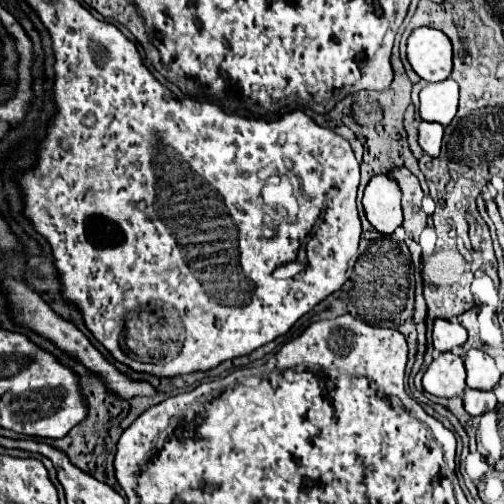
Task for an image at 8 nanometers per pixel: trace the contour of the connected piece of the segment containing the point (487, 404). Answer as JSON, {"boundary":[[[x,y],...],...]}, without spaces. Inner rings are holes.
{"boundary":[[[465,389],[463,393],[463,403],[465,403],[465,411],[469,415],[483,415],[489,409],[497,407],[497,399],[493,395],[493,391],[477,391],[477,389]]]}

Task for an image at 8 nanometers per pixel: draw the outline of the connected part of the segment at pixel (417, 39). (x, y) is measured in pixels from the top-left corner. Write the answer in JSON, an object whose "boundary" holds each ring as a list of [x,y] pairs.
{"boundary":[[[421,27],[409,35],[407,59],[423,81],[445,81],[453,67],[451,55],[451,41],[437,29]]]}

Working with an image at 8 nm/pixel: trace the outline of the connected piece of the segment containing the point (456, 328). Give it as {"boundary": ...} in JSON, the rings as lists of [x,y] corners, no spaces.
{"boundary":[[[437,319],[433,325],[433,347],[441,353],[451,351],[453,347],[459,347],[467,341],[467,331],[457,321]]]}

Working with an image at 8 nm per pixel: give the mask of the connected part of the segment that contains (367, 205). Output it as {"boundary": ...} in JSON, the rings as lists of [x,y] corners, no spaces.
{"boundary":[[[389,173],[371,179],[363,195],[363,209],[371,227],[381,235],[393,235],[403,223],[401,191]]]}

